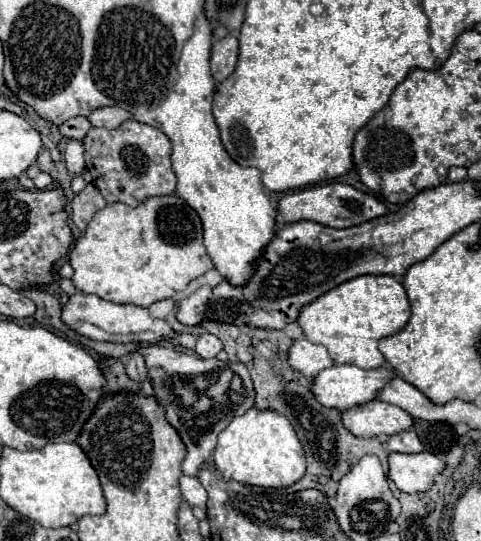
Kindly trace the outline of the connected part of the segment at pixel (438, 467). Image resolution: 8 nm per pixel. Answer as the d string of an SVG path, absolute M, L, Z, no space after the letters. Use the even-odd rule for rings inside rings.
M390 453L390 479L404 493L422 493L434 485L434 477L446 469L446 463L434 453Z

